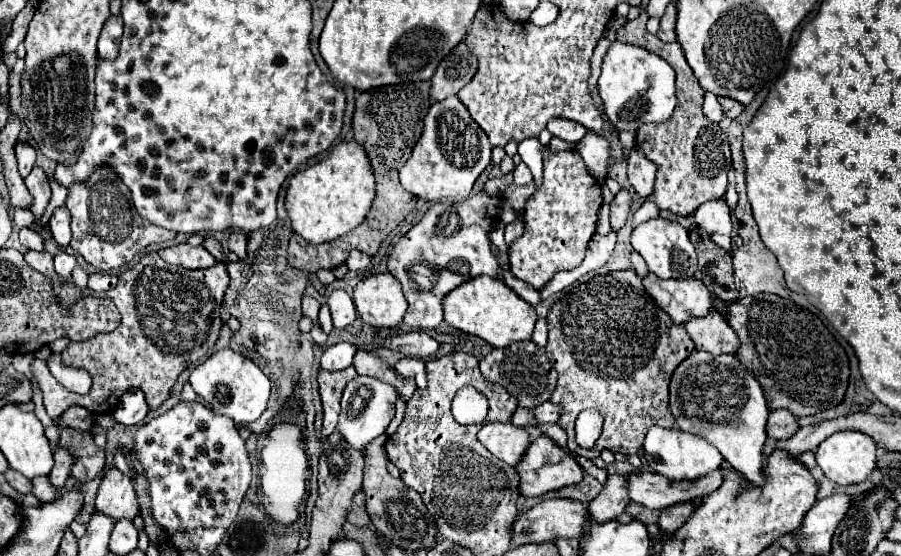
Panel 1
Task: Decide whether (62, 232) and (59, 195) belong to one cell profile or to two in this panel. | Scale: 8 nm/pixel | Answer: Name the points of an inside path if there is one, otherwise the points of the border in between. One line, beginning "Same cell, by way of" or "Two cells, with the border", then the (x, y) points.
Two cells, with the border (48, 225), (49, 219), (51, 219), (51, 215), (53, 215), (53, 211), (55, 211), (57, 207), (63, 207), (63, 205), (65, 205)

